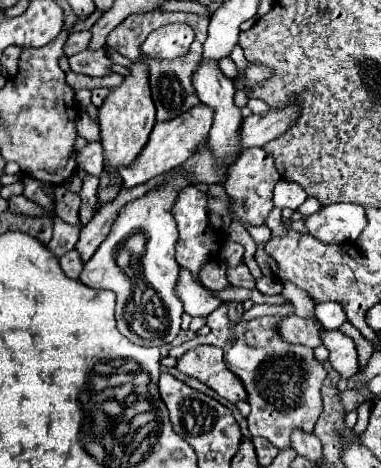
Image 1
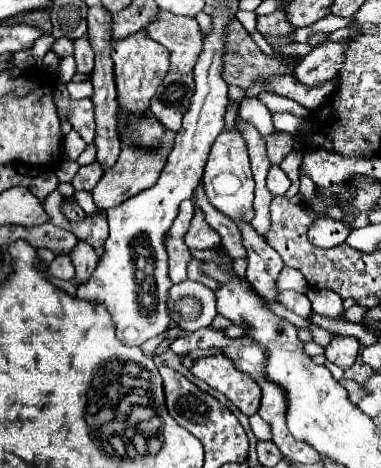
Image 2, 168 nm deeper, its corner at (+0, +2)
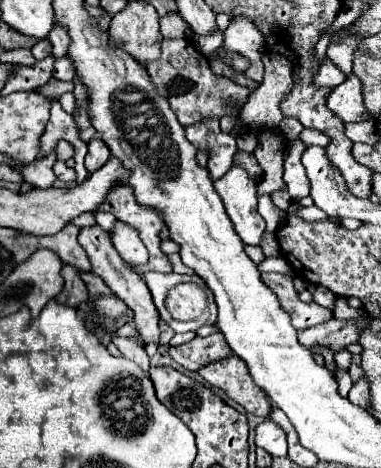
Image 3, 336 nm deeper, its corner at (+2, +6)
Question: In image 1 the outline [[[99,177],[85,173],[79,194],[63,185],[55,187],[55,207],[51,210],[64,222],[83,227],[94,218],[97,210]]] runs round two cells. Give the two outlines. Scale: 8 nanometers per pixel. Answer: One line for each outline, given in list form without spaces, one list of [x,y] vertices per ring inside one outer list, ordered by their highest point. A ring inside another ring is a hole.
[[[85,173],[82,179],[82,189],[79,192],[81,208],[79,210],[79,227],[88,224],[94,218],[97,210],[97,197],[99,177]]]
[[[63,185],[55,187],[55,207],[51,210],[64,222],[79,226],[79,210],[81,208],[80,195],[69,192]]]

